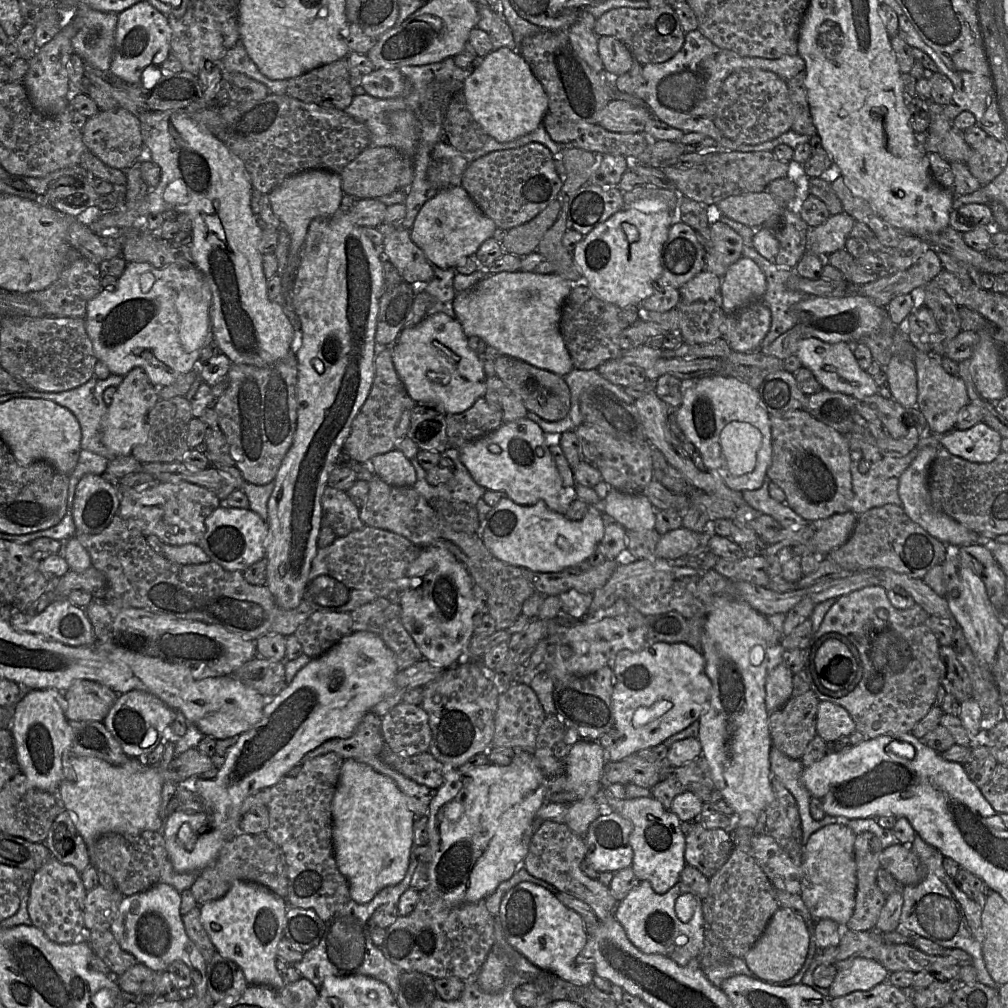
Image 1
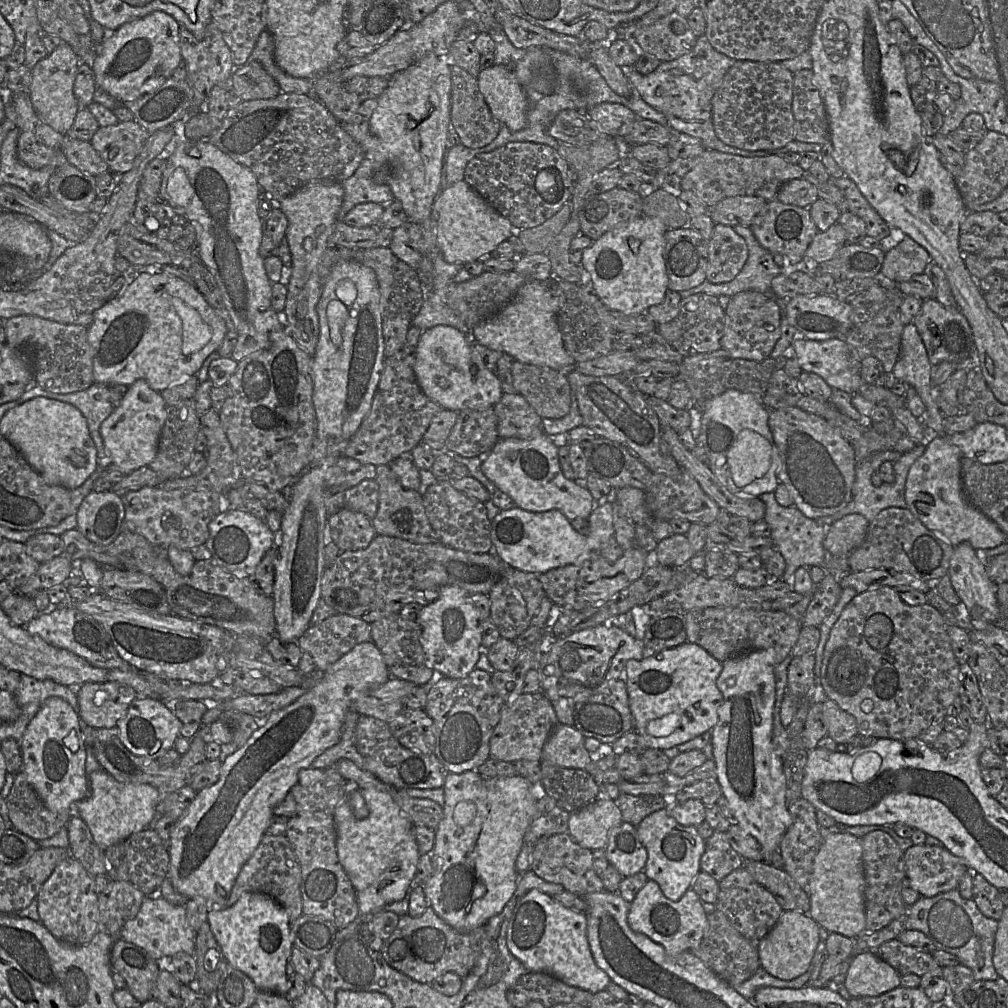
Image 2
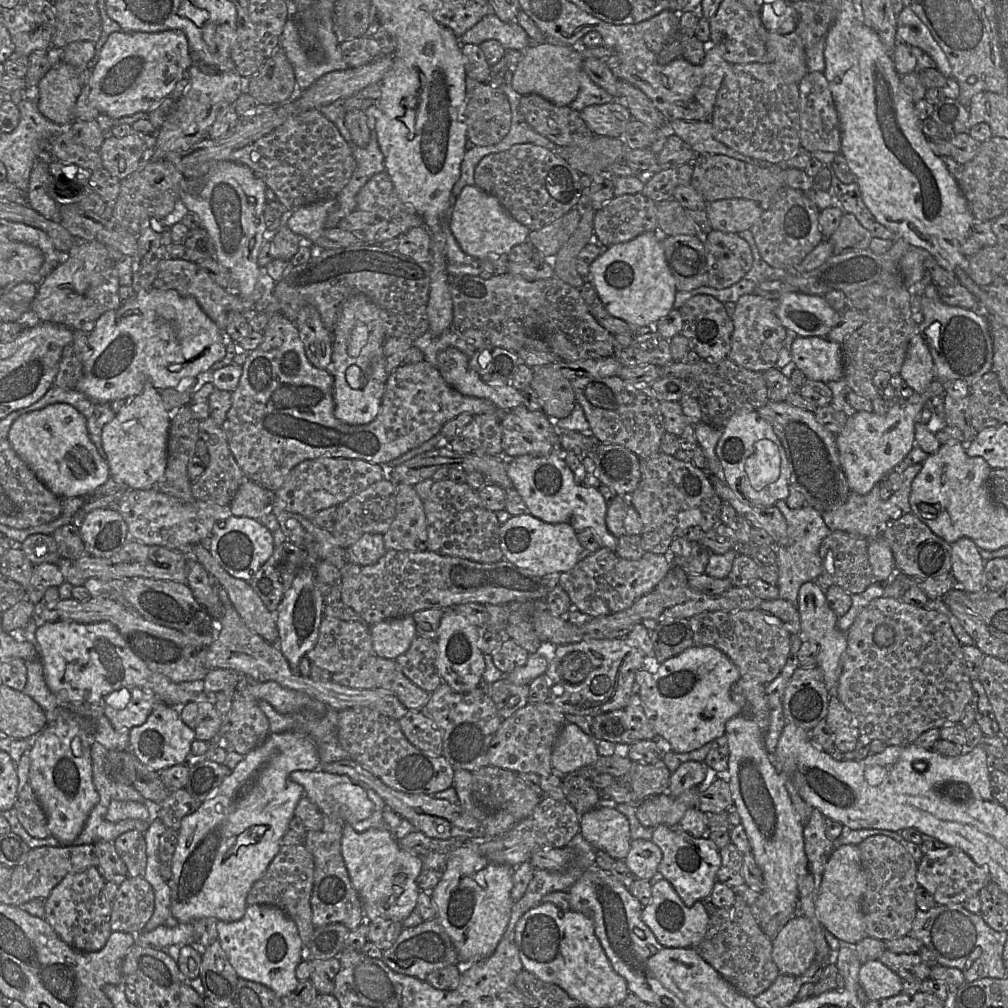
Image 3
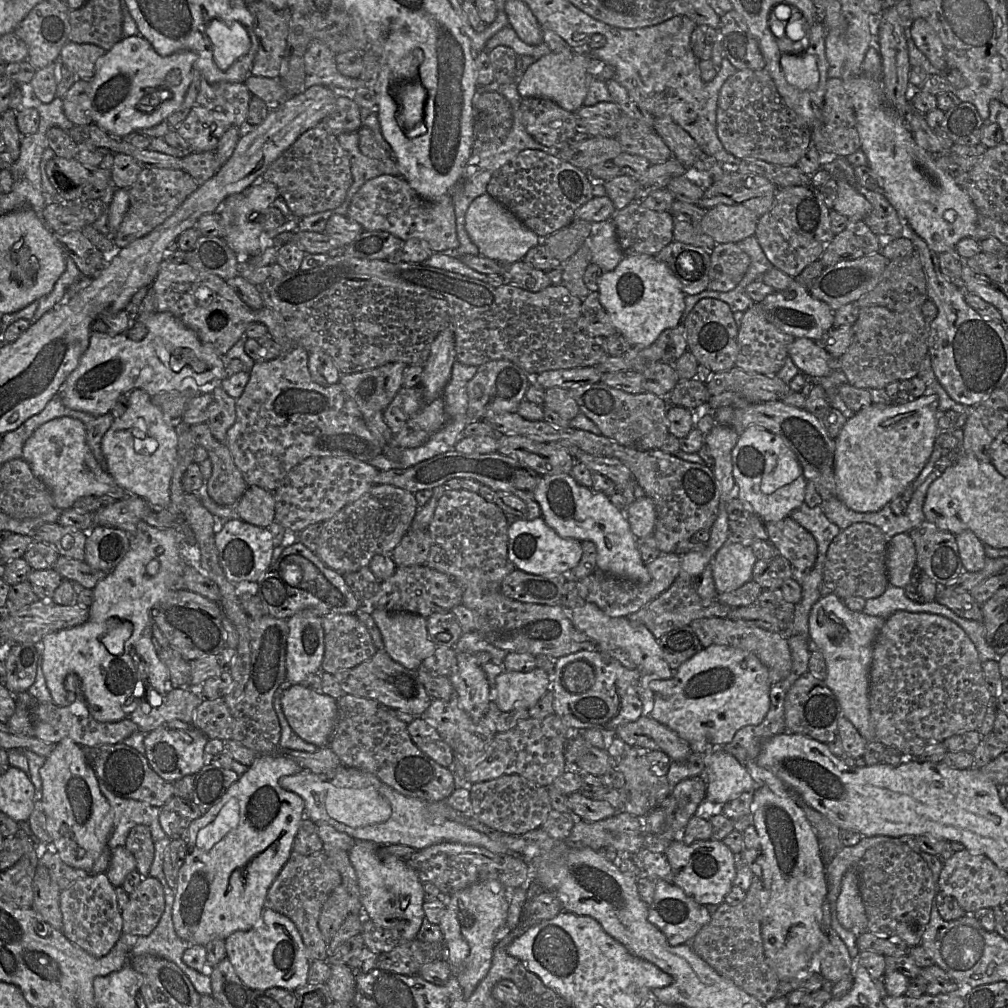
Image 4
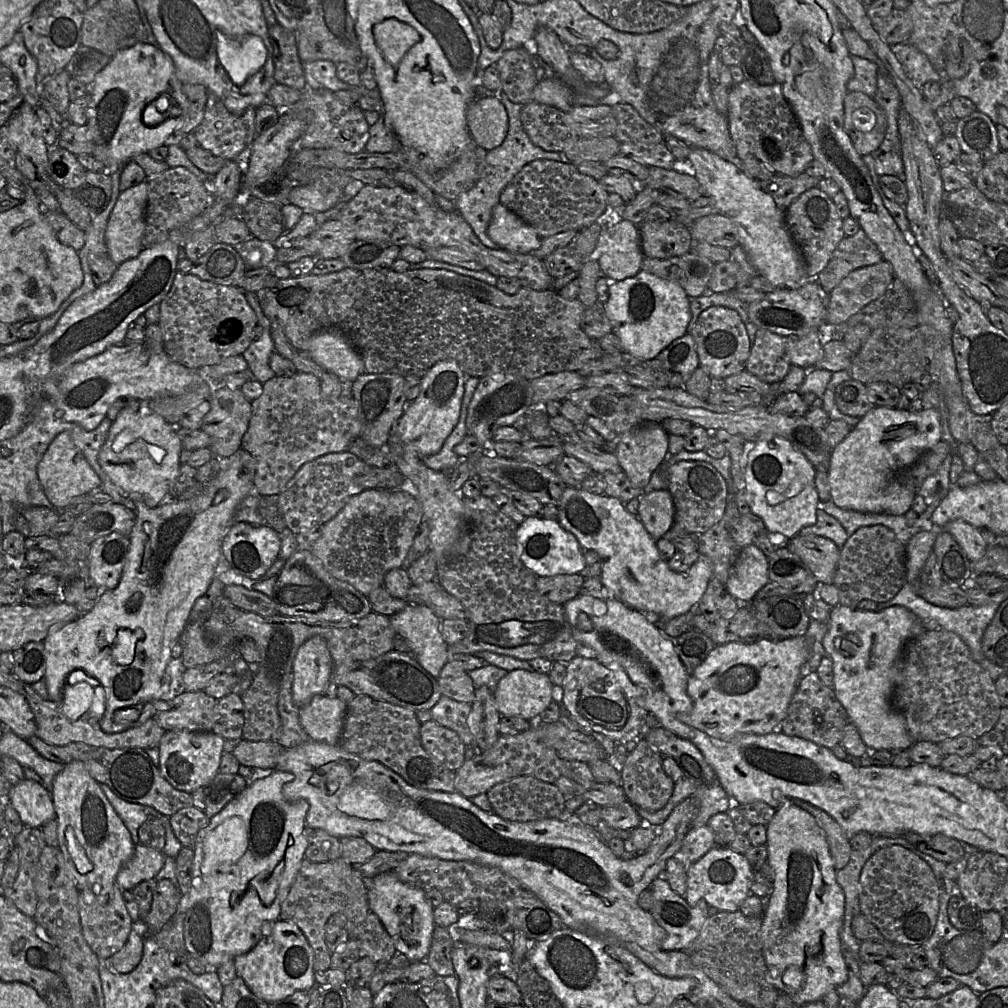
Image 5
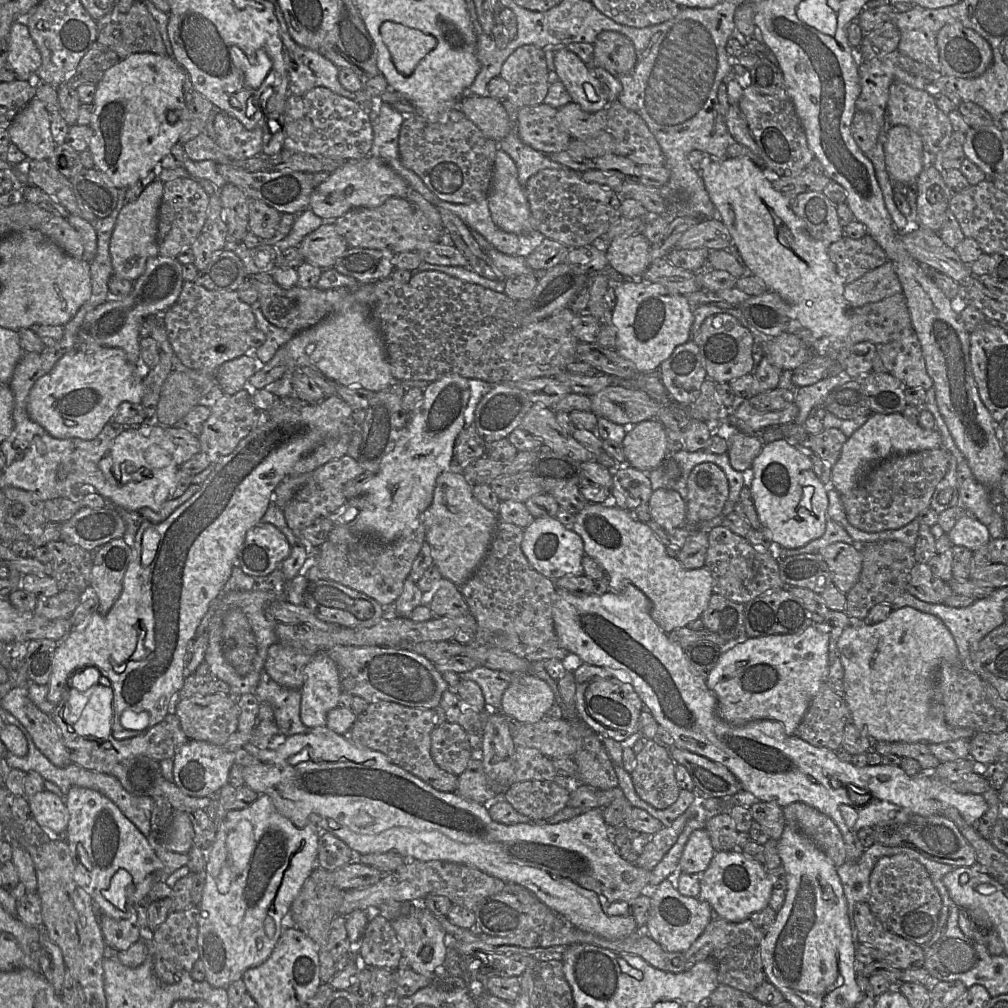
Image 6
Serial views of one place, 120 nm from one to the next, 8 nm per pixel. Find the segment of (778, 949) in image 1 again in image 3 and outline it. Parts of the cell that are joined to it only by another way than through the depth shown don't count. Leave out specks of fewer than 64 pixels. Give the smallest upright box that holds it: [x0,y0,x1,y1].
[772,914,816,975]

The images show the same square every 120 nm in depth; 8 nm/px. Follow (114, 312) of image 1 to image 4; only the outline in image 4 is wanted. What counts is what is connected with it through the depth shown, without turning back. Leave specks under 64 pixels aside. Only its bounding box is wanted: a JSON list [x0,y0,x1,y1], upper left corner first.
[60,312,230,416]

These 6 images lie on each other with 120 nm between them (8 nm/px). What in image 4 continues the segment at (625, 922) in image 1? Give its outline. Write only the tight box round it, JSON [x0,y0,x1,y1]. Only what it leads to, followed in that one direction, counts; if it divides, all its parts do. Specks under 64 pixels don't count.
[648,879,711,946]

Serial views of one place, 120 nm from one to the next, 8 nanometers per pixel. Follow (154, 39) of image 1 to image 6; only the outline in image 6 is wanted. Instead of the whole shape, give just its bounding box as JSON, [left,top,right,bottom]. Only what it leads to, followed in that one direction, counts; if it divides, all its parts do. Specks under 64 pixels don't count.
[88,53,189,189]

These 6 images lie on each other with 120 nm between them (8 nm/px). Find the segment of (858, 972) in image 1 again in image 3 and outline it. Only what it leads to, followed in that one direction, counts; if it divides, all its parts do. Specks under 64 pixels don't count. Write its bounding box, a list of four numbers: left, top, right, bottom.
[859,960,903,1000]

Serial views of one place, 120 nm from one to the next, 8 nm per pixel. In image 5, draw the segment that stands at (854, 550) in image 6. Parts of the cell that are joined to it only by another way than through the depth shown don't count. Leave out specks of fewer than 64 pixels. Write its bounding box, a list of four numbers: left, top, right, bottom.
[786,535,840,584]

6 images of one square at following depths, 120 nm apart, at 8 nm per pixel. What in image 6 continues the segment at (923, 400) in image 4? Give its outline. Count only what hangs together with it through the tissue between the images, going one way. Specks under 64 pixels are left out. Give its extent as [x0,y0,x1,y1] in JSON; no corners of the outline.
[831,413,941,495]

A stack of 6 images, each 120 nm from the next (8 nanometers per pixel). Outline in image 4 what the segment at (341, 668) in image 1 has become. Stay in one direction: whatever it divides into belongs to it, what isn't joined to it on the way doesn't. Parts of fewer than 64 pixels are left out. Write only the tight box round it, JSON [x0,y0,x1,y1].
[172,754,305,946]

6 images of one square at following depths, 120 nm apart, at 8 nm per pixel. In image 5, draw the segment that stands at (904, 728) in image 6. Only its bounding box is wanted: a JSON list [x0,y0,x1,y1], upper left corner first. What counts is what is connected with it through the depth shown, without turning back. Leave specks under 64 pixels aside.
[822,604,926,752]

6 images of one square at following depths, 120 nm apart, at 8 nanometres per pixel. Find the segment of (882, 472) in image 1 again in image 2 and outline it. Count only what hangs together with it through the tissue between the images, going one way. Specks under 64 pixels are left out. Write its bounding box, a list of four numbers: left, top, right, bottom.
[818,444,925,527]

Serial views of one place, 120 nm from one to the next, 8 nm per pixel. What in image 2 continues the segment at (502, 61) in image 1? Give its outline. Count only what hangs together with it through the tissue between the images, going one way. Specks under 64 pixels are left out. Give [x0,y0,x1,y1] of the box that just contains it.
[477,65,527,131]

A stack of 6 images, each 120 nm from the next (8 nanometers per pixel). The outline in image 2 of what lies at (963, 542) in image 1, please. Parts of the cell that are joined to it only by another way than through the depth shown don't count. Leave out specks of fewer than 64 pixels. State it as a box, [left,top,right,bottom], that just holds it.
[905,436,1007,550]

